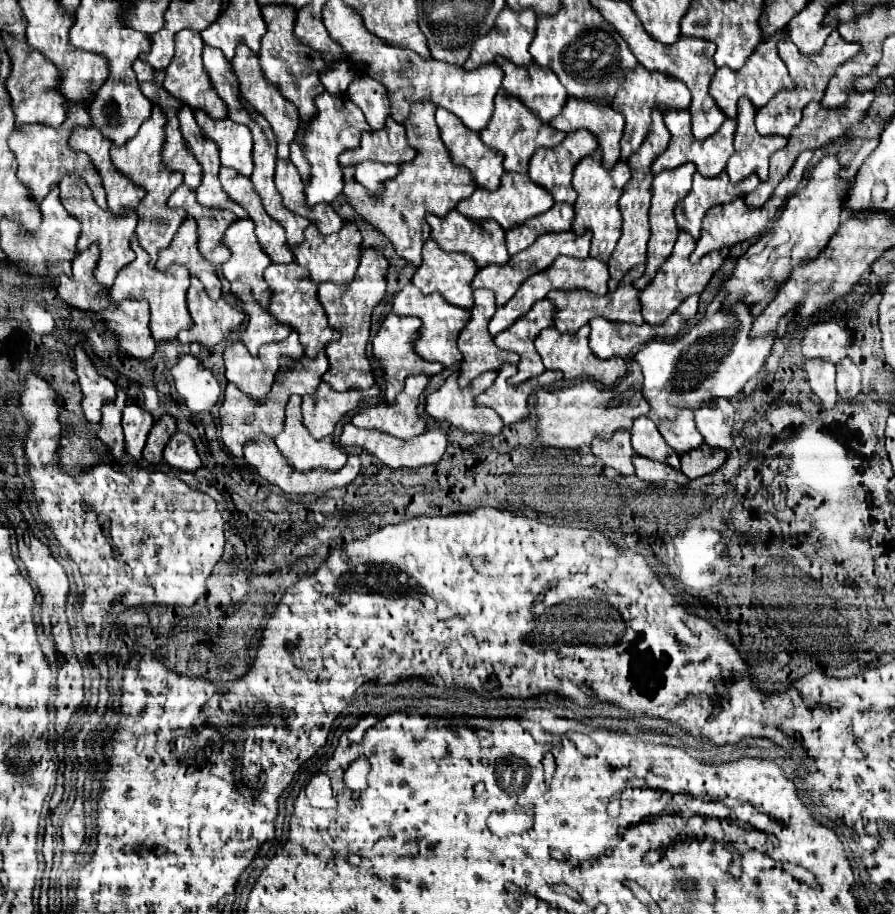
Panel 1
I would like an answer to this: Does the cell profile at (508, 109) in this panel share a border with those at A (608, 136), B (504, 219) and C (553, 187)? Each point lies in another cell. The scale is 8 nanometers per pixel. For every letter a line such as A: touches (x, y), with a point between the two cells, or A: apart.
A: touches (556, 129)
B: touches (516, 171)
C: touches (540, 148)

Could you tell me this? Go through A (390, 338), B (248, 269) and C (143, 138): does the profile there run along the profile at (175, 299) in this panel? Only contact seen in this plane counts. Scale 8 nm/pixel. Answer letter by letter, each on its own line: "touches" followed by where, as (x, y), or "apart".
A: apart
B: apart
C: touches (143, 249)

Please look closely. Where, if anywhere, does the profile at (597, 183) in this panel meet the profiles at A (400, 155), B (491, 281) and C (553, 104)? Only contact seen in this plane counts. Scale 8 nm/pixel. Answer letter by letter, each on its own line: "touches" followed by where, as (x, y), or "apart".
A: apart
B: touches (584, 234)
C: apart

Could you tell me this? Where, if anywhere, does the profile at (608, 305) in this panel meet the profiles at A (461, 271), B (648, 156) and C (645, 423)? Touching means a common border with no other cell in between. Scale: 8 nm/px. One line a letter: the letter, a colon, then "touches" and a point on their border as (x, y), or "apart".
A: apart
B: touches (615, 289)
C: apart

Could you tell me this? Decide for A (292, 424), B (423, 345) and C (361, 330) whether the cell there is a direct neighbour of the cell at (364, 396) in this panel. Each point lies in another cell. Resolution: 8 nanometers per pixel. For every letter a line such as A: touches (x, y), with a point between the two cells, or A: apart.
A: touches (305, 427)
B: apart
C: touches (347, 389)

